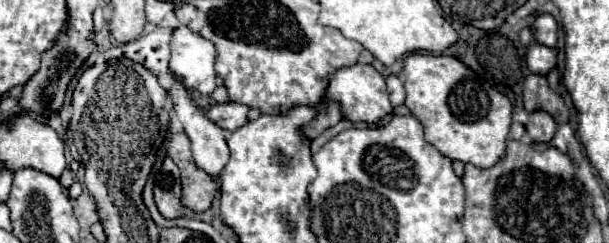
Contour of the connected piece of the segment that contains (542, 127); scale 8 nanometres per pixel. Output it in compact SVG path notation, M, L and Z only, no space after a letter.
M534 111L528 115L526 133L534 143L548 143L554 137L556 123L546 111Z

